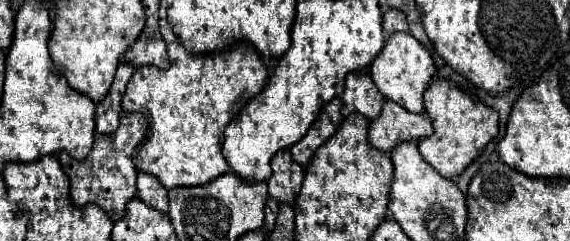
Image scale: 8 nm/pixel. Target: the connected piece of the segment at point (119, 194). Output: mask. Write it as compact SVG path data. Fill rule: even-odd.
M132 112L122 118L122 124L116 132L96 134L92 152L86 156L86 160L74 160L72 156L68 156L68 152L60 152L60 164L70 178L72 202L78 206L98 204L100 208L104 208L104 212L108 212L112 220L124 216L128 200L136 196L136 168L132 164L132 152L146 140L146 136L148 118L140 112Z

